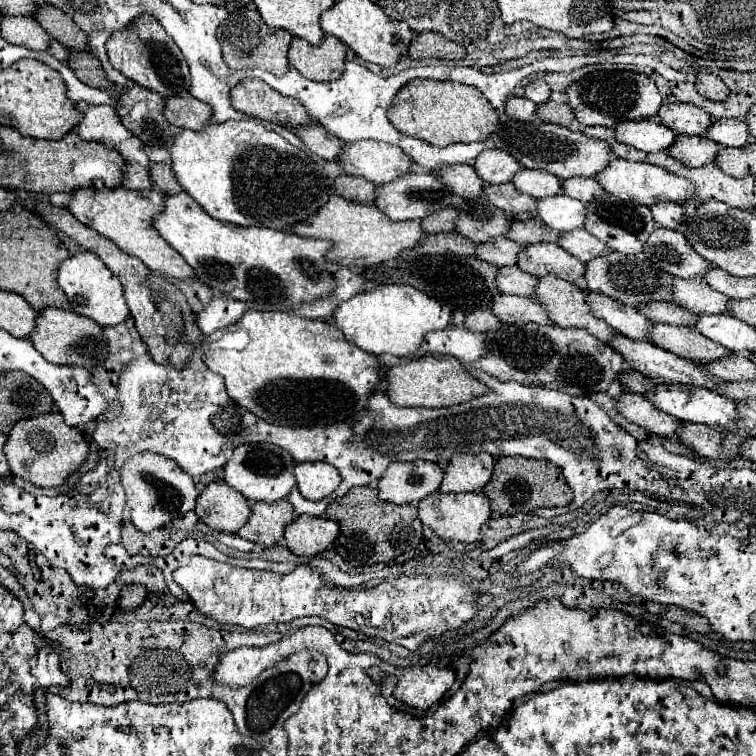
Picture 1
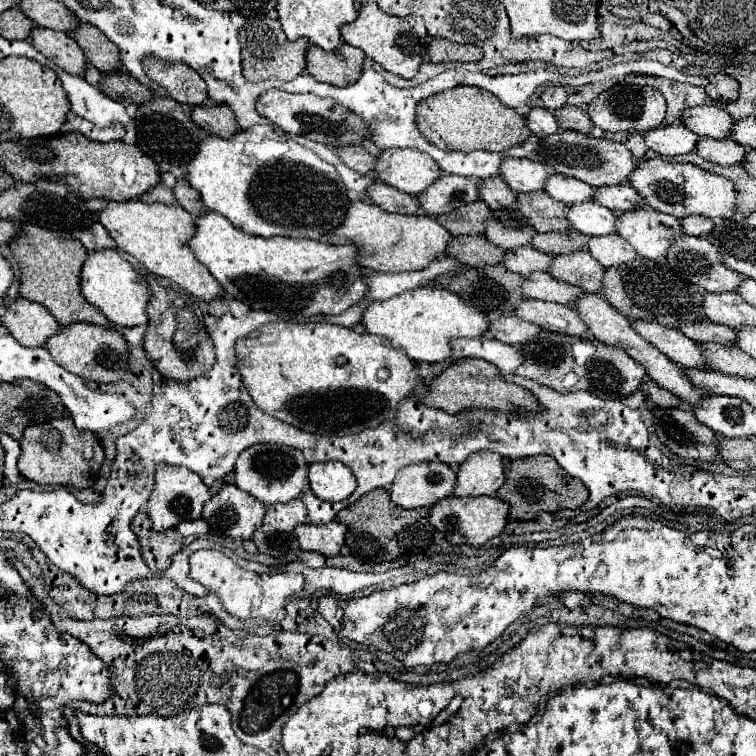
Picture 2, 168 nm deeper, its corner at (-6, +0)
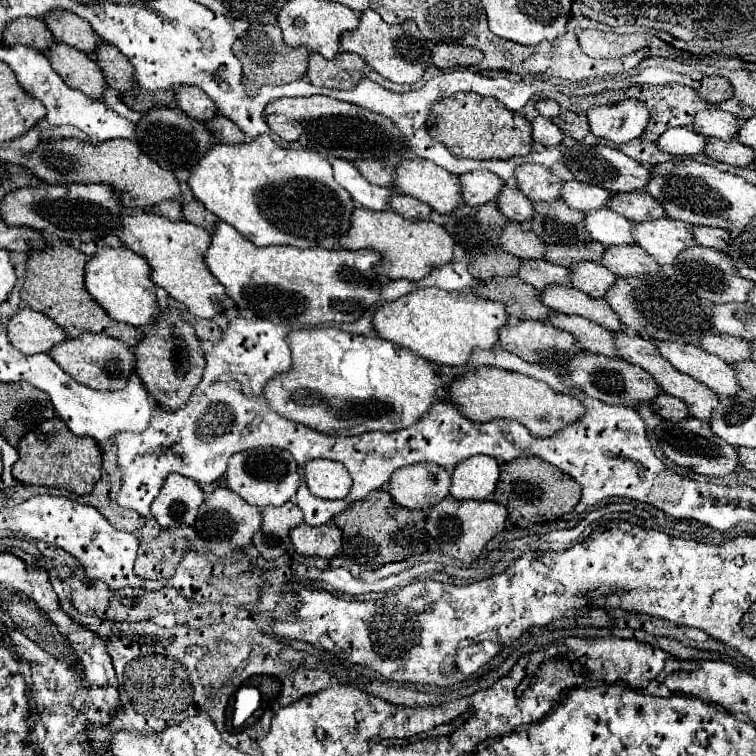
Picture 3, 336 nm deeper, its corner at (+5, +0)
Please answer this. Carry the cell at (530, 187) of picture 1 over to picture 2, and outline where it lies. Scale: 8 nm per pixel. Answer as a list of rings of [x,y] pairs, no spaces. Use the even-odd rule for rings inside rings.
[[[554,174],[550,176],[550,180],[546,182],[546,192],[564,202],[564,204],[576,204],[576,202],[588,202],[594,198],[594,192],[598,188],[592,188],[590,184],[584,184],[582,180],[570,178],[570,176],[562,176],[562,174]]]

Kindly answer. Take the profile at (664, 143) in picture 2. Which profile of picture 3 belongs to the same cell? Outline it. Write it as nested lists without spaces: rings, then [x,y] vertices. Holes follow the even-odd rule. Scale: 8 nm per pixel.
[[[679,126],[663,132],[655,144],[661,152],[667,152],[673,156],[695,156],[705,148],[705,142],[707,142],[705,136],[693,132],[687,126]]]

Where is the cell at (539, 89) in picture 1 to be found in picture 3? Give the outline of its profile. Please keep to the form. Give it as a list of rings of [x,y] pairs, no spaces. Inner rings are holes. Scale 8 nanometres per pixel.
[[[539,100],[539,102],[535,104],[535,108],[537,108],[537,112],[539,112],[541,116],[545,116],[545,118],[555,118],[555,116],[559,114],[559,110],[561,110],[555,100]]]

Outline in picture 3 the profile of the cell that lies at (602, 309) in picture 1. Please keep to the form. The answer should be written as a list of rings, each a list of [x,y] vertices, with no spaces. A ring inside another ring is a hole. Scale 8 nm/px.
[[[655,340],[659,354],[673,364],[679,372],[693,376],[695,380],[707,384],[721,396],[733,396],[739,390],[733,368],[721,358],[707,354],[699,346],[681,340]]]

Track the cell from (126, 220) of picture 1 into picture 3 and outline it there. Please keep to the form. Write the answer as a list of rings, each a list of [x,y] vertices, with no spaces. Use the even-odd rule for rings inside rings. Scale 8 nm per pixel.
[[[121,214],[121,226],[117,228],[117,238],[125,248],[137,252],[151,266],[153,284],[167,290],[171,298],[185,304],[187,310],[199,318],[211,318],[227,308],[233,308],[233,300],[225,294],[221,284],[203,266],[203,252],[209,246],[209,232],[205,228],[193,226],[185,220],[169,220],[159,214]]]

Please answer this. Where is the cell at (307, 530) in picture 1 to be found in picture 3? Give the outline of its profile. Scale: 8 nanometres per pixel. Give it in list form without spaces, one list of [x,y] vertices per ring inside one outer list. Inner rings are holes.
[[[299,524],[289,532],[289,536],[295,550],[303,556],[333,558],[341,546],[341,530],[333,524],[323,524],[321,528]]]

